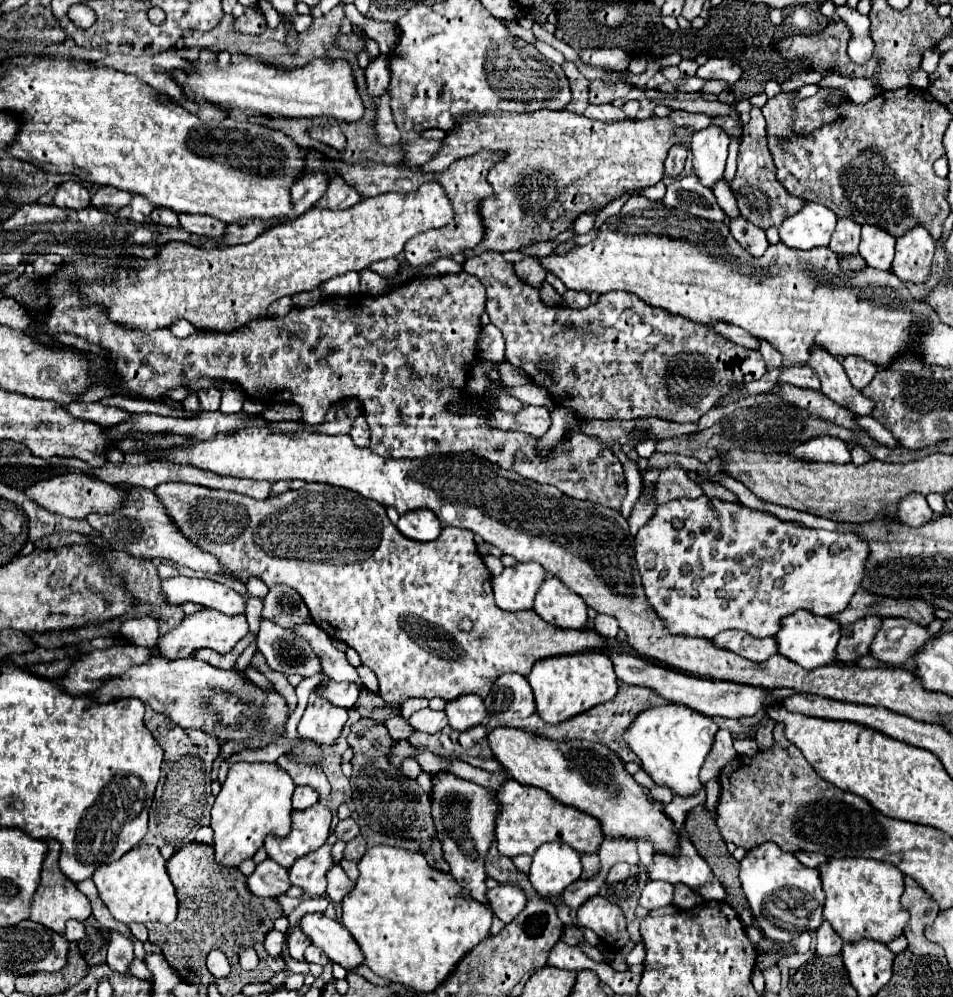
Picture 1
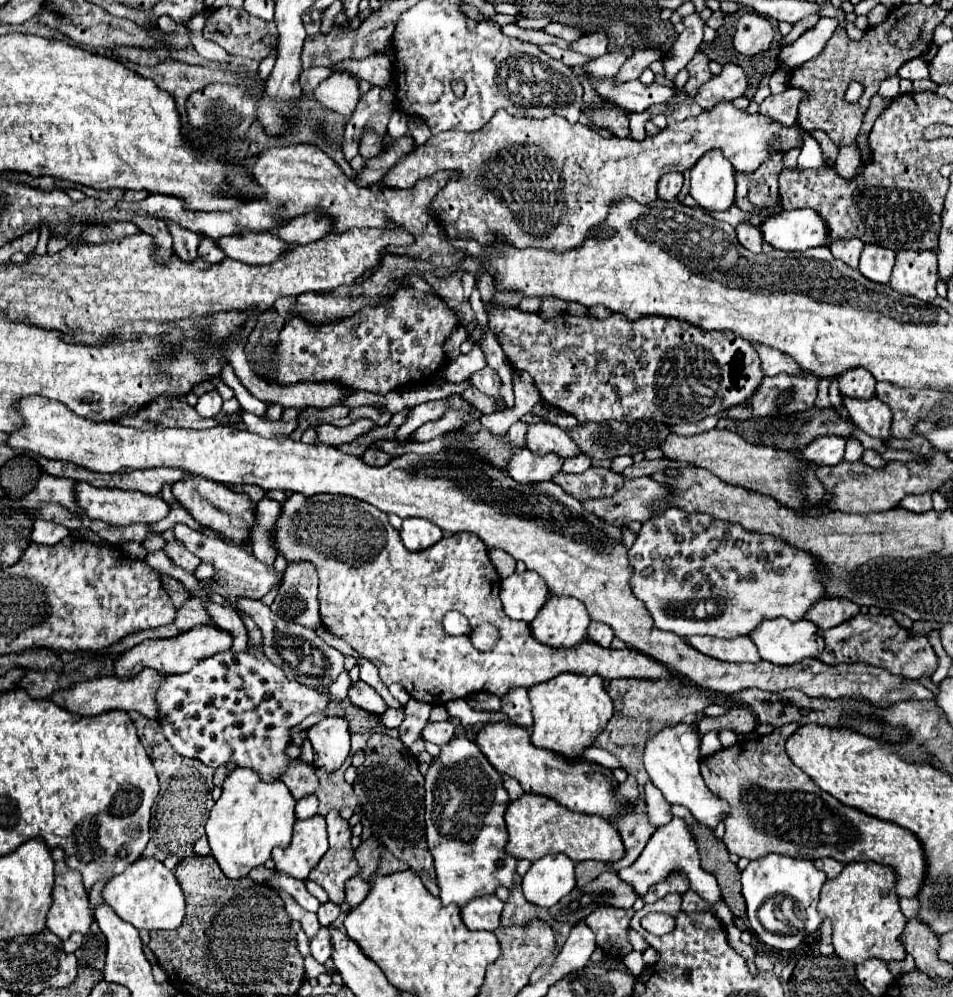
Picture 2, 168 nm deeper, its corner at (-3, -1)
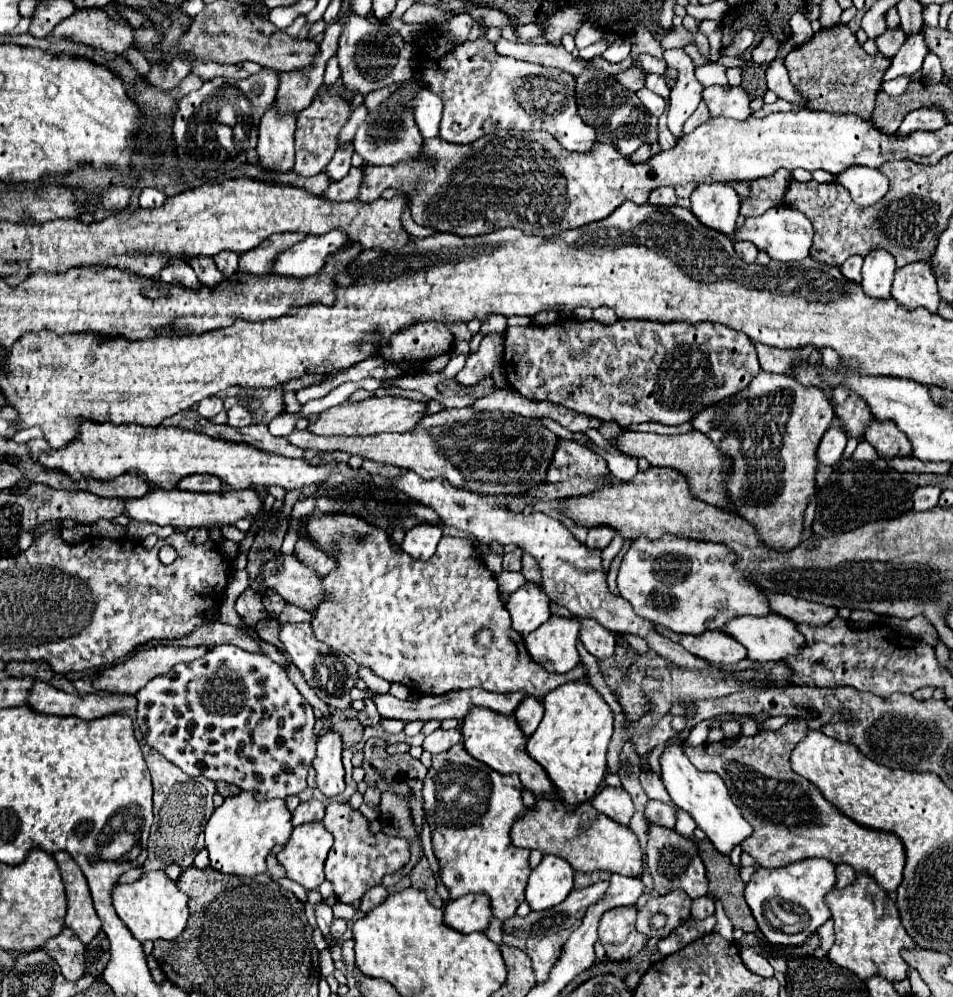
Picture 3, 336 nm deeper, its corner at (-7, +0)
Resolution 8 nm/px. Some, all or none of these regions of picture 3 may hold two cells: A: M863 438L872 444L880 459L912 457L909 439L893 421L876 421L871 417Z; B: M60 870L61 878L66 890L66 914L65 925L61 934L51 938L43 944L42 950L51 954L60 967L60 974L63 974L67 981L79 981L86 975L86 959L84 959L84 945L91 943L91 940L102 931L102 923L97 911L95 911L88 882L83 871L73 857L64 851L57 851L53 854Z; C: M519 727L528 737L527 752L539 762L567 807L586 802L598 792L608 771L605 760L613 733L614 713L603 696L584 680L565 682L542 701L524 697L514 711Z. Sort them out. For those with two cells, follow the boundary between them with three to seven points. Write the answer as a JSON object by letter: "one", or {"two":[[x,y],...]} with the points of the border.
{"A":"one","B":{"two":[[64,927],[72,929],[84,944]]},"C":{"two":[[542,701],[543,715],[534,732],[528,737]]}}

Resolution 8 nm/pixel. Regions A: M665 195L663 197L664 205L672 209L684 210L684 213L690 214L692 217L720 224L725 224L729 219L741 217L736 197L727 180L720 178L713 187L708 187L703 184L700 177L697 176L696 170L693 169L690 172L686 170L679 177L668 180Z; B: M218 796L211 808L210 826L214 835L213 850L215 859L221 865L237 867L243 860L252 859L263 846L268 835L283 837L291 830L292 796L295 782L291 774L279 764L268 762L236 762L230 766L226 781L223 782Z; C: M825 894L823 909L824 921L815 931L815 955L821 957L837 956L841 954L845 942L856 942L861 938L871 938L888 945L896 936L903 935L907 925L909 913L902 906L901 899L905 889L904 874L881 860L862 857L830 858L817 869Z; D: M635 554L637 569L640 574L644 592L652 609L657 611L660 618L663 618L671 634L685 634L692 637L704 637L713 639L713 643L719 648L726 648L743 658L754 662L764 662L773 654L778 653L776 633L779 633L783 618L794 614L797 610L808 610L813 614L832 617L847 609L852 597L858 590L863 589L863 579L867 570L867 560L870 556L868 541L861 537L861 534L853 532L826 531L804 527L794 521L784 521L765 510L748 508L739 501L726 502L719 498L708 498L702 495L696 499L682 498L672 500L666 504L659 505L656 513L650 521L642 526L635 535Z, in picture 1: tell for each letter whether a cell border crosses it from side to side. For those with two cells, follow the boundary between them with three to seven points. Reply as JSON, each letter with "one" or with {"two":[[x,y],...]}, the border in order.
{"A":{"two":[[713,187],[715,198],[728,219]]},"B":"one","C":{"two":[[824,920],[831,925],[844,942]]},"D":{"two":[[773,637],[756,637],[747,631],[730,628],[722,630],[713,639]]}}

